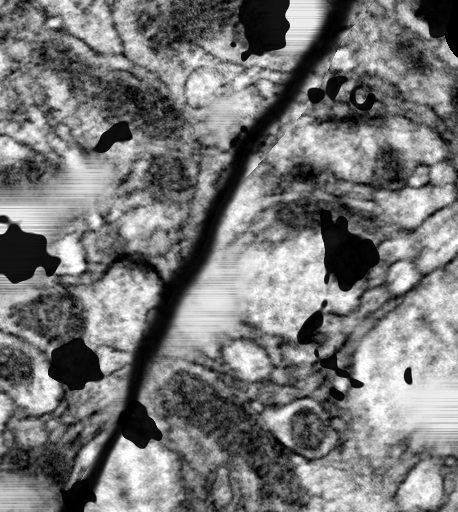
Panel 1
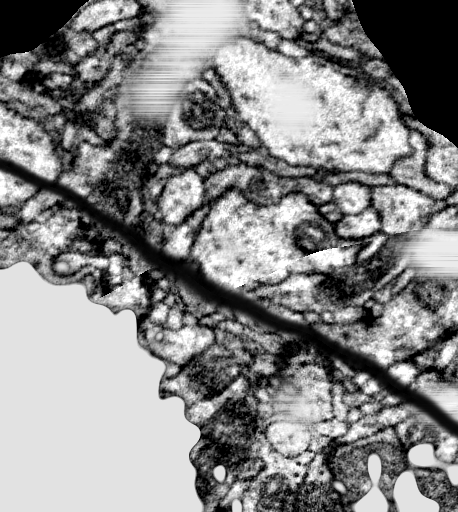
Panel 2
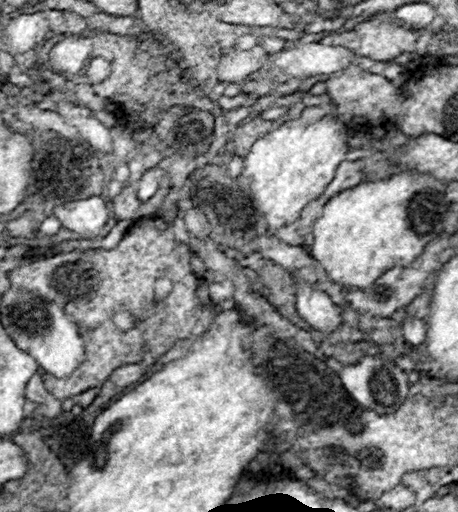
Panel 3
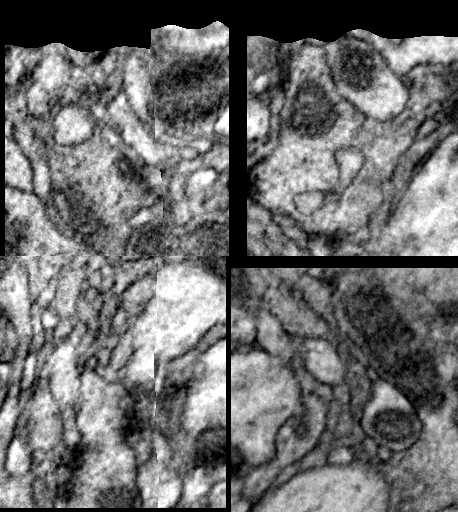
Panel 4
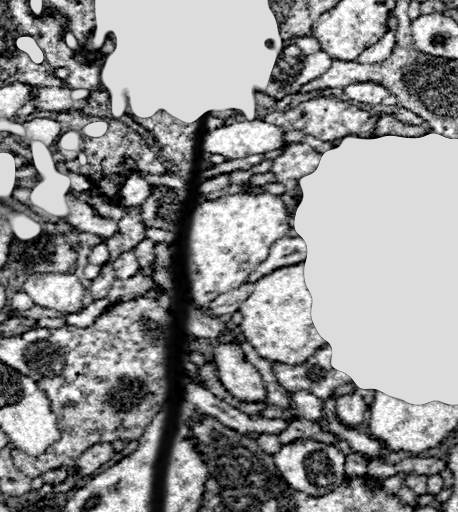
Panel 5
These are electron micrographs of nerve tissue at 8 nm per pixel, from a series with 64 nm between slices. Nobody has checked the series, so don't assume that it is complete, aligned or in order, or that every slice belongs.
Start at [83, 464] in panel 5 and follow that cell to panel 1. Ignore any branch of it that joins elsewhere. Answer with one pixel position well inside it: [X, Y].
[207, 426]

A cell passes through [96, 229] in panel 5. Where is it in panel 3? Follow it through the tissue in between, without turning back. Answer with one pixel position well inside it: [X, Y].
[98, 137]

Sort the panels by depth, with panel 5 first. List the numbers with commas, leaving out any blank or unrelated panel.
5, 3, 4, 1, 2

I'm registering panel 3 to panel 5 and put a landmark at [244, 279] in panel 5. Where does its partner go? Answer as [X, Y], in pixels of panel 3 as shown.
[314, 202]

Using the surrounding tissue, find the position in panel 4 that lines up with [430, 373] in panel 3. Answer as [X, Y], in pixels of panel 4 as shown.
[380, 473]

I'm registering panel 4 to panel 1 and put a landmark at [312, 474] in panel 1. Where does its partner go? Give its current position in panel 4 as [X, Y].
[436, 429]

